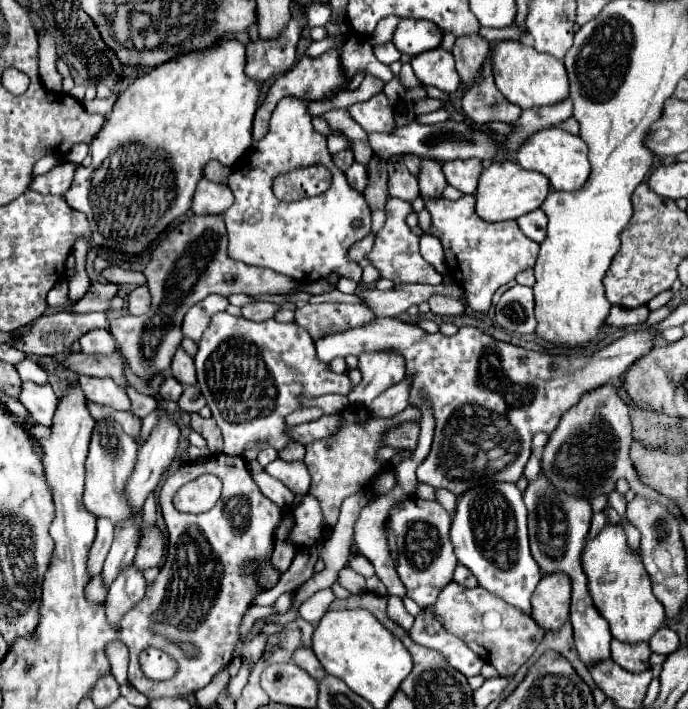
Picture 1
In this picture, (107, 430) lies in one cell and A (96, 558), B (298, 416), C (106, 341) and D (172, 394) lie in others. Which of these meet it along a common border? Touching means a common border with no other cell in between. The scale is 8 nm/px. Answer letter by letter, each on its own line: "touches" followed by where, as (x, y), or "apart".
A: touches (107, 518)
B: apart
C: apart
D: apart

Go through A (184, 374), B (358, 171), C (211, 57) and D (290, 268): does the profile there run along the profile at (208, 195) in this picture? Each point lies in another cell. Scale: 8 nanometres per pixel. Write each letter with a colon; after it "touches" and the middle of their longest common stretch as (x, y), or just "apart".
A: apart
B: apart
C: touches (193, 193)
D: touches (233, 196)

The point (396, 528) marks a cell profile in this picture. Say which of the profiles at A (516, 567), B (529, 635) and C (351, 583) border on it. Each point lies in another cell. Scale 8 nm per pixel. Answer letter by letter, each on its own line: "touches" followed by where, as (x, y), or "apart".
A: touches (451, 541)
B: touches (440, 590)
C: apart

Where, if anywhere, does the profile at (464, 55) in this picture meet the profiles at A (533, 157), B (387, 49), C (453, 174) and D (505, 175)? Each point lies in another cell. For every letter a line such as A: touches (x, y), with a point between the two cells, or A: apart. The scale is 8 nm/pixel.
A: apart
B: apart
C: apart
D: apart

